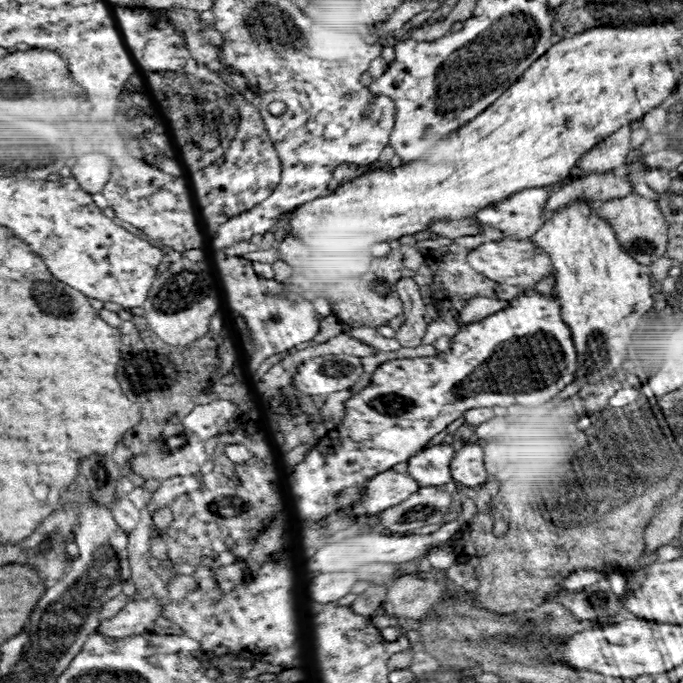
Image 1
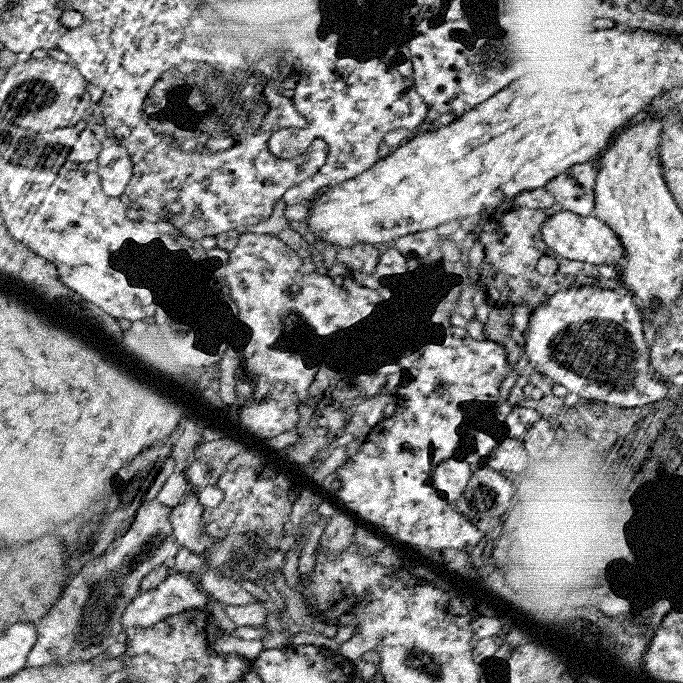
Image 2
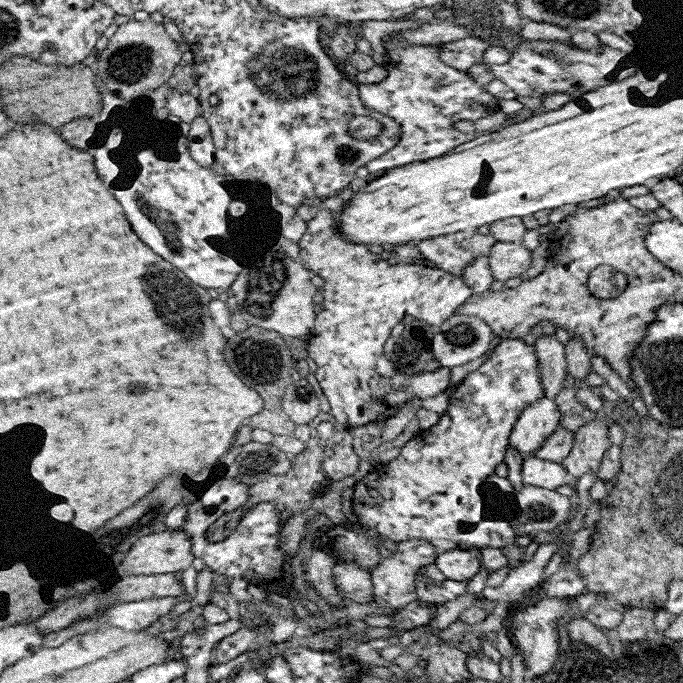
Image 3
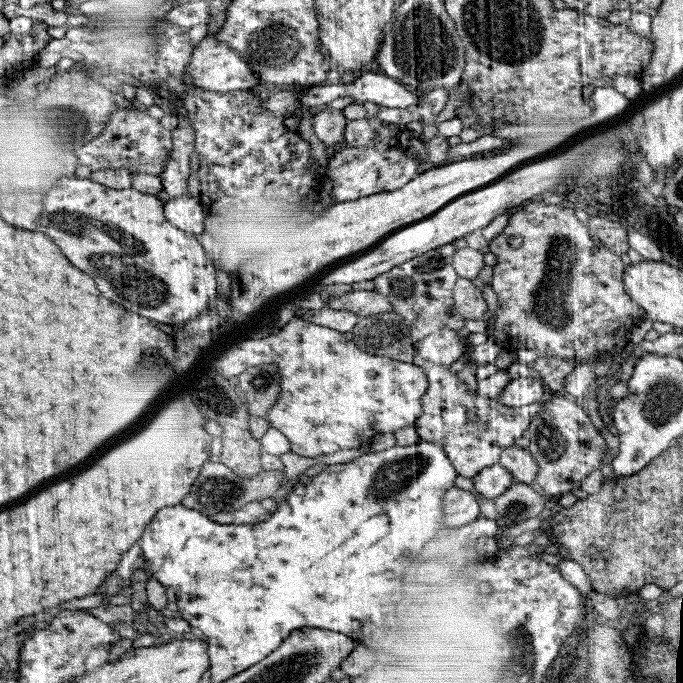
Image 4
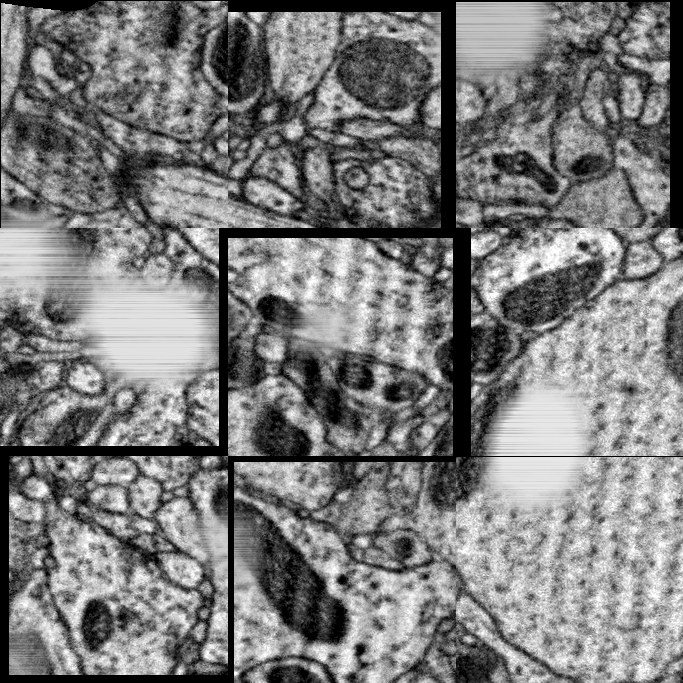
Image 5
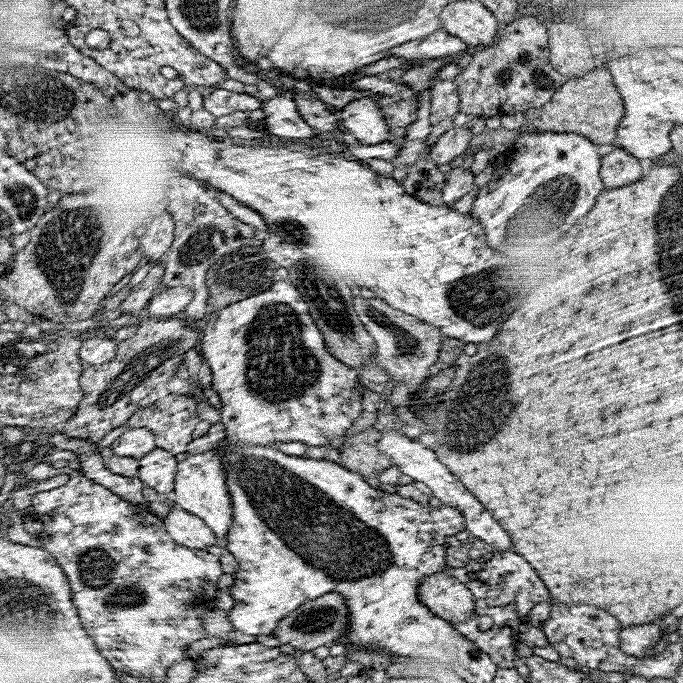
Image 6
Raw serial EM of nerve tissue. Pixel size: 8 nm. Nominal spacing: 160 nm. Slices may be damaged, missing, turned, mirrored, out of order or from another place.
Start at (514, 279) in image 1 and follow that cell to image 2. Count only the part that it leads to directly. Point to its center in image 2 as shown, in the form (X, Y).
(583, 239)

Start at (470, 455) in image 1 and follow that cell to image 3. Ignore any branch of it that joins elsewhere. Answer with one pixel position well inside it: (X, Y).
(540, 473)

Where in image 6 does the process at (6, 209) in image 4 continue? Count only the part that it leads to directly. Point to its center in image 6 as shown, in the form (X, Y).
(614, 170)

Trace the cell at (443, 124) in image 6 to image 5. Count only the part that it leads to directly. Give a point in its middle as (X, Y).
(424, 155)

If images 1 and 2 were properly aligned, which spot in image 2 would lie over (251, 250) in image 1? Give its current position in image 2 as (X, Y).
(303, 230)

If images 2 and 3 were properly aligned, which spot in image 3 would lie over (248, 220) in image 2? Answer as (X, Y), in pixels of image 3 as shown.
(320, 200)

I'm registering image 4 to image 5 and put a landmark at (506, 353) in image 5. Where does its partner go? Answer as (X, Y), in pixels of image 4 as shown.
(163, 341)

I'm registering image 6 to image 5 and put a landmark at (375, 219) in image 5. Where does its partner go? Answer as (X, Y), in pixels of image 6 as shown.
(384, 141)

